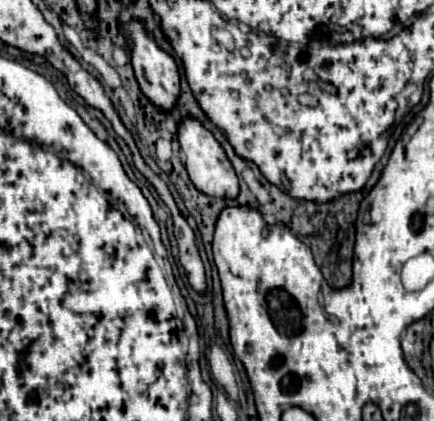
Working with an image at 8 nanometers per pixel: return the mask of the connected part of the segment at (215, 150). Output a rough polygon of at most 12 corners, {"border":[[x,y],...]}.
{"border":[[194,118],[178,130],[192,184],[236,198],[238,176],[216,138]]}

